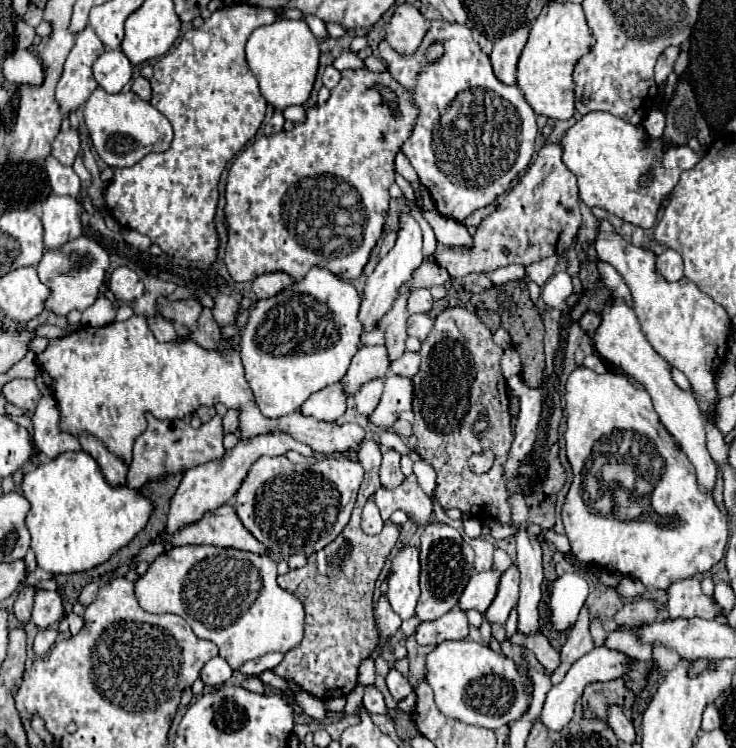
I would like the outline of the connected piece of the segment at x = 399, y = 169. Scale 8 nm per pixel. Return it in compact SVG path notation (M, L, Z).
M398 151L398 153L396 153L394 169L396 169L396 173L400 173L402 177L406 177L406 179L412 183L412 187L416 189L416 185L418 185L418 175L414 173L414 169L412 169L412 165L410 165L408 157L406 157L402 151Z

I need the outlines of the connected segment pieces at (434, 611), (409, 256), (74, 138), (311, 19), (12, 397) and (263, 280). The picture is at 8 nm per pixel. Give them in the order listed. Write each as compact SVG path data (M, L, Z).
M436 521L426 525L422 539L420 539L420 565L422 565L420 589L422 589L422 595L420 595L418 607L416 607L416 615L420 617L420 621L434 621L458 605L462 589L466 587L468 579L474 573L474 551L468 545L468 555L464 555L462 545L464 545L464 539L454 527L436 523Z
M402 215L396 245L390 249L390 253L386 257L382 257L378 261L374 271L368 275L364 291L362 291L362 305L360 305L358 321L362 323L364 331L374 331L378 327L380 319L392 309L392 305L400 293L400 287L406 281L410 281L414 269L418 269L420 263L422 263L422 231L420 231L420 225L416 223L416 219L412 215Z
M60 131L56 139L52 141L52 155L62 163L62 165L72 165L76 155L80 151L80 137L76 131Z
M306 15L306 23L310 27L310 31L314 33L316 39L328 39L328 31L326 31L326 23L314 15Z
M14 379L14 381L10 381L10 383L4 385L2 393L6 395L6 399L10 403L14 403L16 407L20 407L28 415L34 413L36 403L40 399L38 387L36 387L36 383L32 379Z
M264 273L260 277L254 279L254 293L258 299L270 299L276 293L280 293L282 289L290 287L294 283L294 279L286 273Z

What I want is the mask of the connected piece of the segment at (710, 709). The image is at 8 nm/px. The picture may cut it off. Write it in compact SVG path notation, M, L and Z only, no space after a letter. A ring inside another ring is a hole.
M708 705L704 711L704 717L702 717L702 731L712 731L718 727L720 727L720 713L714 705Z

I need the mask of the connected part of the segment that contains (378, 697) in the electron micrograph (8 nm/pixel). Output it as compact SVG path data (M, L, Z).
M368 685L366 687L366 693L364 693L362 703L364 703L364 707L366 707L368 713L380 713L380 715L384 715L388 711L382 693L374 685Z

